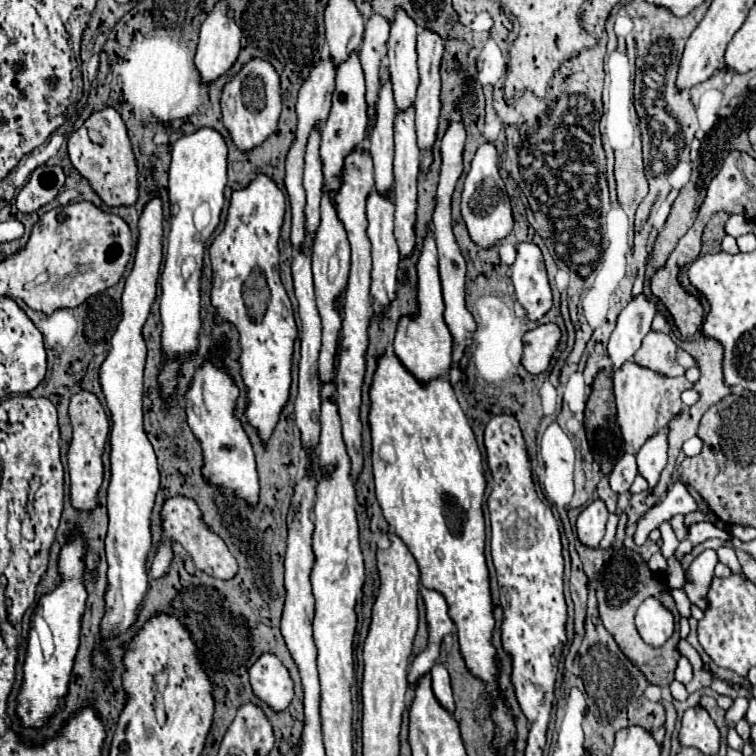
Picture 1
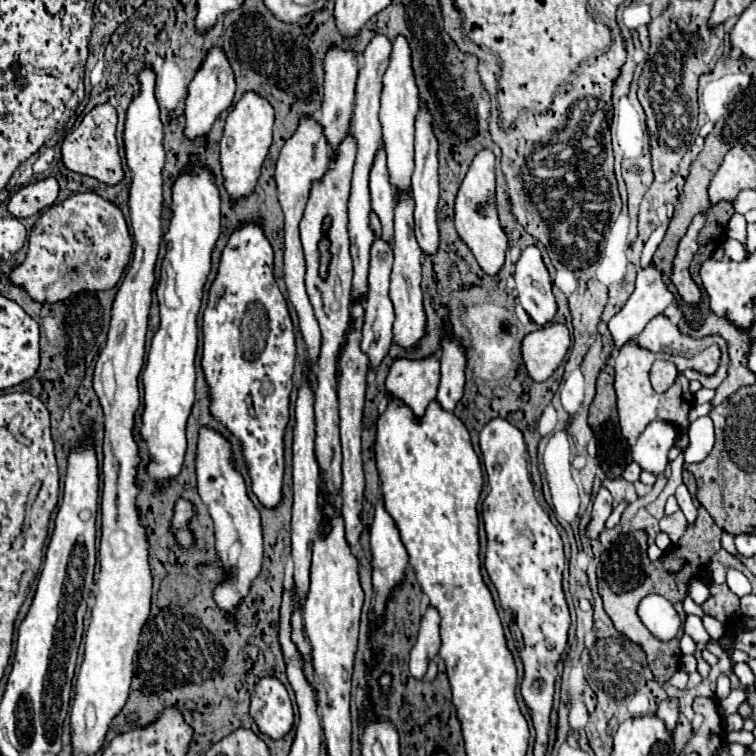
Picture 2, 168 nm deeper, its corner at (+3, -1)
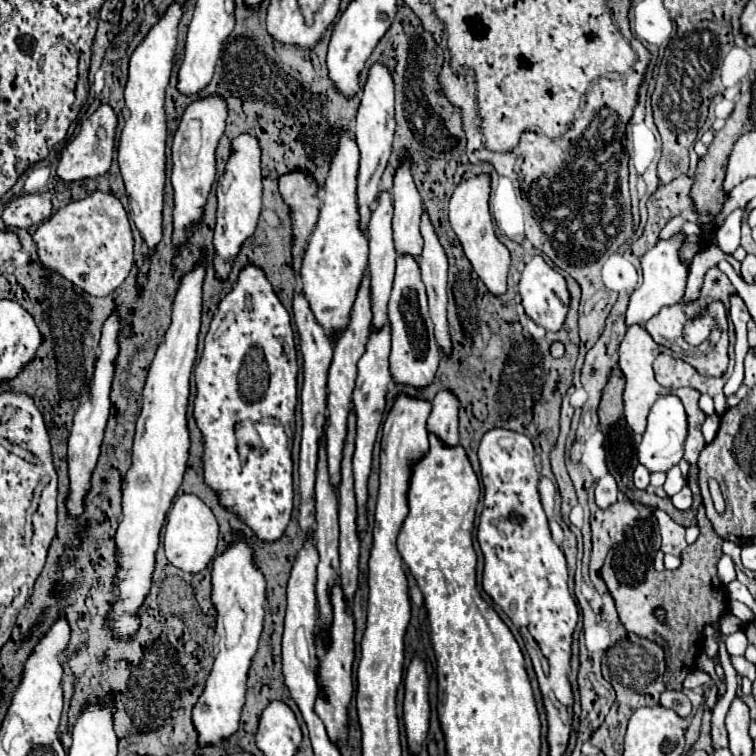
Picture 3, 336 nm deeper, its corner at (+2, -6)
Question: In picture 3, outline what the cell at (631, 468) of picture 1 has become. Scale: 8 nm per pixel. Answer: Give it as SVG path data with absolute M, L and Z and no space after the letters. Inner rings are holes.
M637 465L635 467L635 473L633 473L633 483L637 489L647 489L649 487L649 469L645 469L643 465Z

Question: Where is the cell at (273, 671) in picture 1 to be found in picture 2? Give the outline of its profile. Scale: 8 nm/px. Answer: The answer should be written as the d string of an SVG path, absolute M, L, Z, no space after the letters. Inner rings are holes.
M270 676L260 678L260 682L256 684L256 694L250 704L250 716L254 718L254 722L258 724L258 730L262 734L270 736L272 740L284 738L294 726L294 710L292 710L292 702L290 702L286 686L280 680L270 678Z

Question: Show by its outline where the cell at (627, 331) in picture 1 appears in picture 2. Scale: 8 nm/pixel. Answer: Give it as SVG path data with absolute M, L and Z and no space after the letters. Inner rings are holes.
M650 262L646 268L638 270L636 290L624 304L624 308L610 320L610 332L616 348L622 348L628 340L634 340L644 326L658 314L664 312L668 304L674 302L674 294L662 280L662 272Z

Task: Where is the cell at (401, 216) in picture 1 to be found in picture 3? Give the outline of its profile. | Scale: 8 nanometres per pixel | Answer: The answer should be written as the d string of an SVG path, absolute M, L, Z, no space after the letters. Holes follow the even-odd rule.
M399 255L397 257L397 273L395 283L389 299L389 321L391 321L391 373L397 383L413 385L413 387L425 387L433 381L433 375L437 371L441 353L437 347L437 339L433 333L433 323L427 309L427 295L425 285L419 277L419 265L417 257L413 255Z

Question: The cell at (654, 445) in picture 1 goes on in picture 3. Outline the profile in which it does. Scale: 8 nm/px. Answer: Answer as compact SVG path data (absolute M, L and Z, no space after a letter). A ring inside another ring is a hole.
M665 395L665 397L657 399L657 403L649 411L647 429L637 447L639 463L645 465L649 471L669 471L673 465L677 465L683 459L685 433L687 433L687 417L685 417L685 409L683 409L679 397Z

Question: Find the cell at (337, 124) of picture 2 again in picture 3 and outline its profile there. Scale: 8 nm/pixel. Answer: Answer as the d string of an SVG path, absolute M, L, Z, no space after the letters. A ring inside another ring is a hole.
M339 129L339 145L333 153L329 175L325 179L325 197L319 213L317 227L307 241L301 283L303 293L309 299L311 311L327 335L331 331L343 331L349 319L351 305L357 295L357 287L367 269L367 237L359 229L357 213L357 169L359 169L359 147L347 129Z

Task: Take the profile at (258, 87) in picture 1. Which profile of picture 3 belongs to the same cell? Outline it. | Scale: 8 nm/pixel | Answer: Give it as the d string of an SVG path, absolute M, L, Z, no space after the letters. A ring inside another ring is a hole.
M237 135L231 143L231 153L225 165L225 173L217 181L217 225L215 225L215 271L221 279L227 277L231 263L235 255L239 253L241 243L253 235L259 211L261 211L261 193L263 193L263 183L261 183L261 145L259 139L253 135Z

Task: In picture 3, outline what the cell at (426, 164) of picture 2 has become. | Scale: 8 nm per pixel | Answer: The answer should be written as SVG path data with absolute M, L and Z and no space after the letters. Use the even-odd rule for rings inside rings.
M423 211L421 215L421 235L425 245L419 257L419 267L421 279L427 287L429 313L435 323L435 337L439 341L439 347L443 351L449 351L451 341L447 331L447 257L427 211Z

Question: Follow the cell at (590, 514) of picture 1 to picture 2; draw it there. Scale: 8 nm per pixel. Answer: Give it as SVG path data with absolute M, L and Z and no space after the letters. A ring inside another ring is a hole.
M600 486L600 490L598 490L598 494L594 498L592 520L590 520L588 528L586 528L590 538L596 538L604 530L604 522L608 520L610 514L612 514L612 496L610 496L610 492L604 486Z

